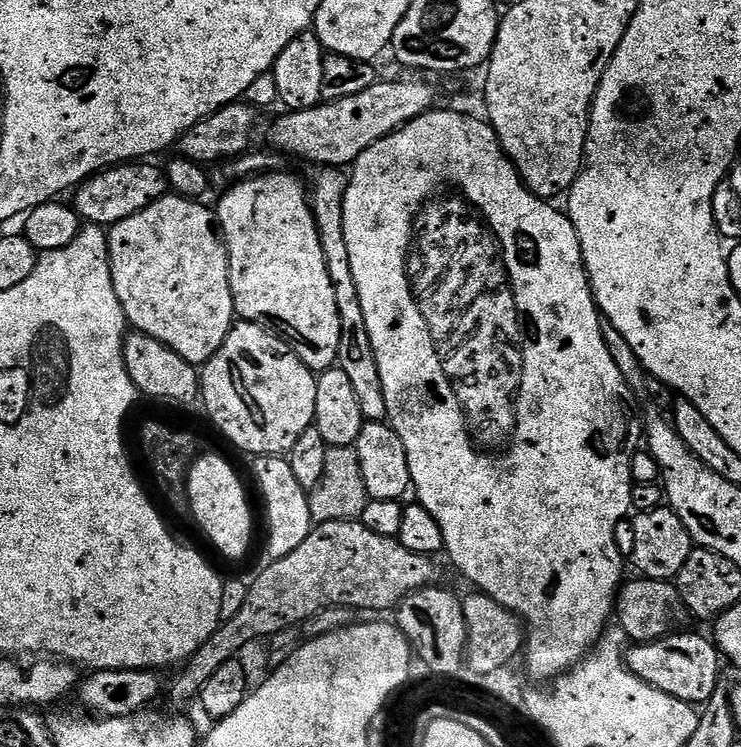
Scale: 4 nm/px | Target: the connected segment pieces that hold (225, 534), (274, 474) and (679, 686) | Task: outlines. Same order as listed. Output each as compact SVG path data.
M201 455L188 471L188 502L204 536L228 560L240 560L252 548L252 508L240 476L220 456Z
M282 456L255 457L256 484L264 495L264 512L268 515L268 557L269 561L286 558L290 550L298 550L314 527L310 514L308 492L294 478L294 470Z
M684 632L681 636L667 634L648 643L637 643L626 652L626 667L642 682L670 694L682 702L693 706L703 706L721 687L720 664L722 657L719 648L711 639L699 636L696 632Z

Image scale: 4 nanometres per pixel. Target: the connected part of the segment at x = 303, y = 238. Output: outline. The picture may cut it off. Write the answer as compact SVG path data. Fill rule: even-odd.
M269 170L263 174L248 177L247 180L241 180L233 183L227 189L228 192L220 200L220 205L215 205L214 215L218 221L219 231L222 233L222 239L228 250L228 277L230 278L230 290L234 298L237 317L241 321L250 324L260 324L264 328L271 328L277 336L284 337L298 358L302 358L304 365L317 374L324 372L327 368L333 367L338 358L338 338L340 337L340 319L338 318L338 302L334 298L334 286L328 273L328 263L324 257L324 247L320 241L320 230L316 227L316 214L310 203L310 192L296 176L291 176L288 172L281 170Z

